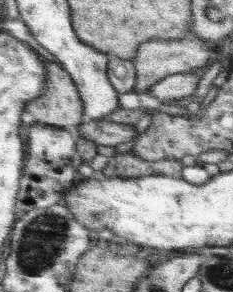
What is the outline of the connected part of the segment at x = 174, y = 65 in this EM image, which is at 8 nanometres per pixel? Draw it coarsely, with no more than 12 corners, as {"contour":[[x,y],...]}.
{"contour":[[188,39],[137,49],[135,92],[168,75],[206,69],[216,47]]}

